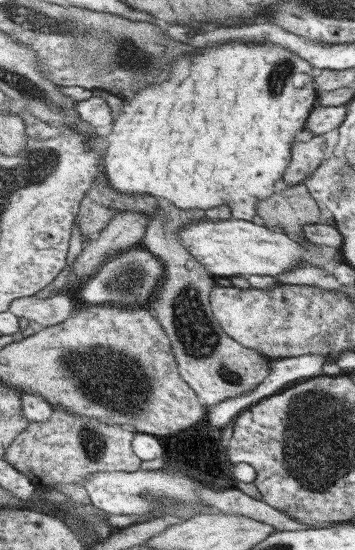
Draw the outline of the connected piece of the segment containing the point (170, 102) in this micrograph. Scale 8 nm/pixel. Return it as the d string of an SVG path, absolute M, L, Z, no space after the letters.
M228 42L222 46L206 46L198 48L194 56L176 56L174 62L170 62L168 80L162 84L150 84L142 88L134 98L124 98L120 104L120 112L116 114L116 120L112 122L112 134L108 134L108 150L106 150L106 172L110 178L110 184L120 192L144 192L152 194L158 200L170 200L176 208L188 210L188 208L202 208L208 212L210 208L228 204L230 218L234 220L258 220L258 202L266 200L276 194L276 190L282 184L284 170L290 162L290 148L292 148L292 136L302 128L304 120L308 118L308 112L312 110L314 102L314 90L312 90L312 68L308 68L308 60L300 58L292 50L280 46L280 44L238 44Z

